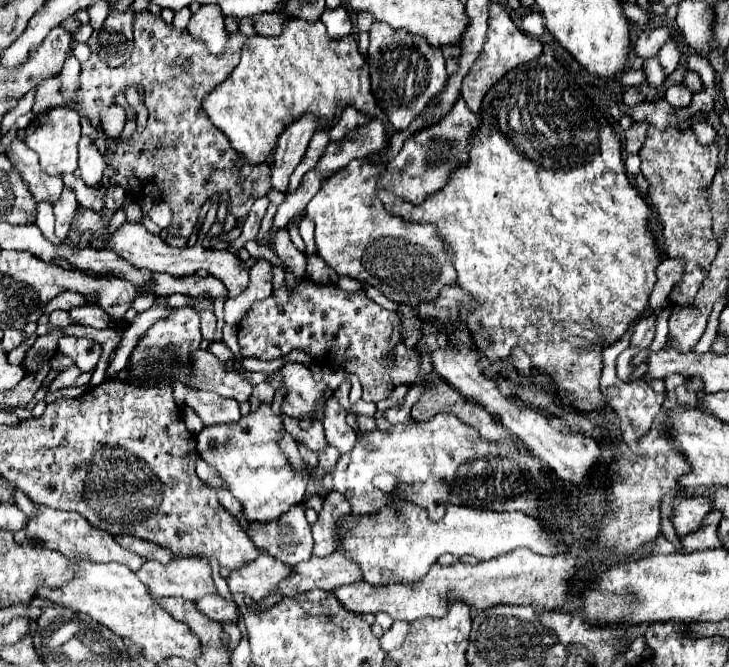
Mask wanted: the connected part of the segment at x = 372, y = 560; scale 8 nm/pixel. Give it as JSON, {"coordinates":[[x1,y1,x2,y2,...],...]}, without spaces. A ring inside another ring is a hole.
{"coordinates":[[404,502,384,507,378,515,344,515,338,523,336,541,344,557,360,565,366,583,382,585,392,581,420,581,420,577,424,577,444,553,452,553,456,557,474,555,478,561,488,561,520,547,526,547,538,555,560,555,576,541,576,537,570,533,548,533,534,517,522,511,498,513,448,505,444,519,432,523,428,521,424,509],[393,508,408,512,409,517,398,519]]}

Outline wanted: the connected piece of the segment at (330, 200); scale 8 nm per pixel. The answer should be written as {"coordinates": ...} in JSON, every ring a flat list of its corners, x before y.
{"coordinates":[[460,97,448,117,410,135,392,161,372,163,370,159,354,159,344,169,326,177,304,213,316,225,318,255,338,275,370,281,372,287,396,303,416,305,418,301,432,301,438,297,442,285,456,283,456,269,448,261,436,229,426,223,406,223,386,213,374,193,386,187,400,199,422,203,428,193,444,187,448,173,460,161,468,159,466,141,472,129,478,129,478,115]]}

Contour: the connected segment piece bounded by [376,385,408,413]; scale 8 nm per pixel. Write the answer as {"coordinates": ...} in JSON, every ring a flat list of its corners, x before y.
{"coordinates":[[402,385,402,387,392,389,392,391,390,391,390,395,388,395,384,401,378,401,378,403,376,403,378,411,382,413,382,411,386,411,386,409,394,407,394,405,400,405,400,403,402,403,402,399,404,399,404,395,406,395,406,391,408,391,408,385]]}

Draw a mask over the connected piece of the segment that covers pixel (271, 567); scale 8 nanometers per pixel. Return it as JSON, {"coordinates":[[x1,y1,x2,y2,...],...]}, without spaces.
{"coordinates":[[260,553,256,561,248,561,248,565,242,565,230,573,228,587,230,593,244,593,258,601,268,597,268,593,272,593,274,587,290,575,290,571,290,565,282,565,268,553]]}

